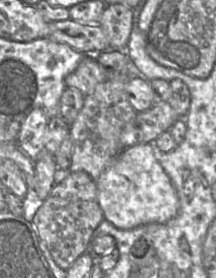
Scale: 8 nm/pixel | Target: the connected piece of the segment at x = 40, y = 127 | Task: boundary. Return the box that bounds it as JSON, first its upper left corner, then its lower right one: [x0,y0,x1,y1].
[17,108,49,160]

